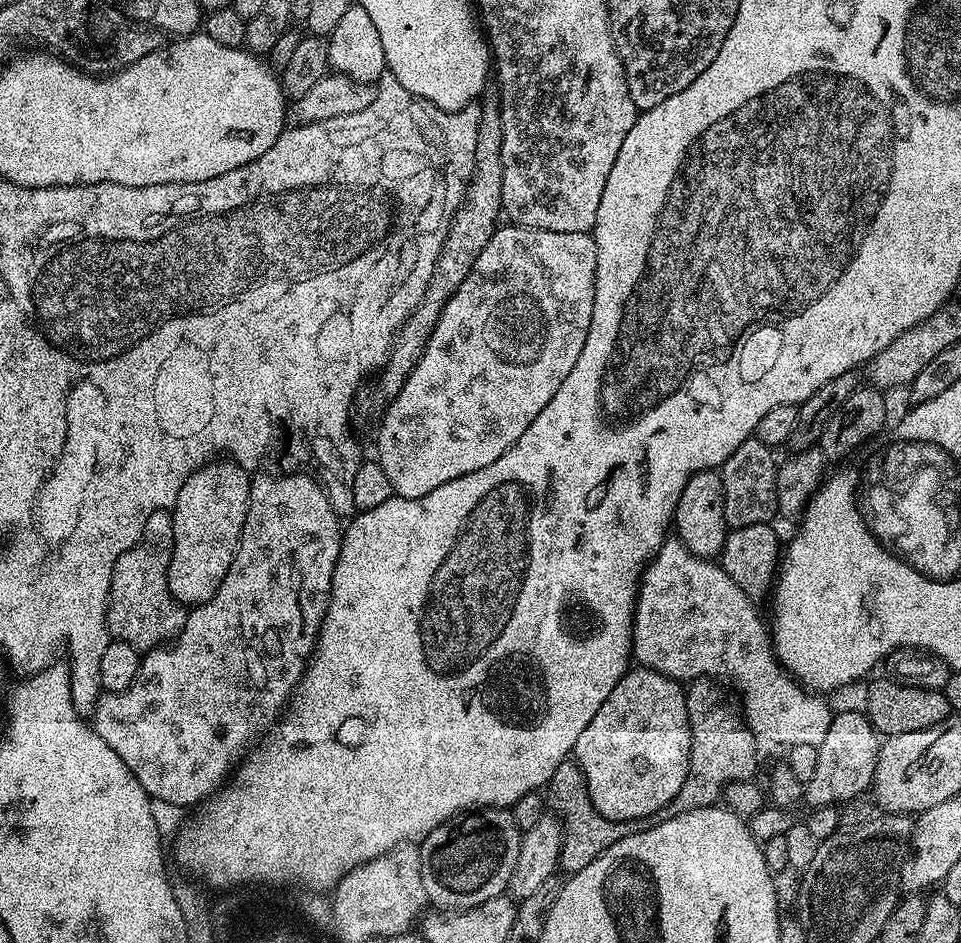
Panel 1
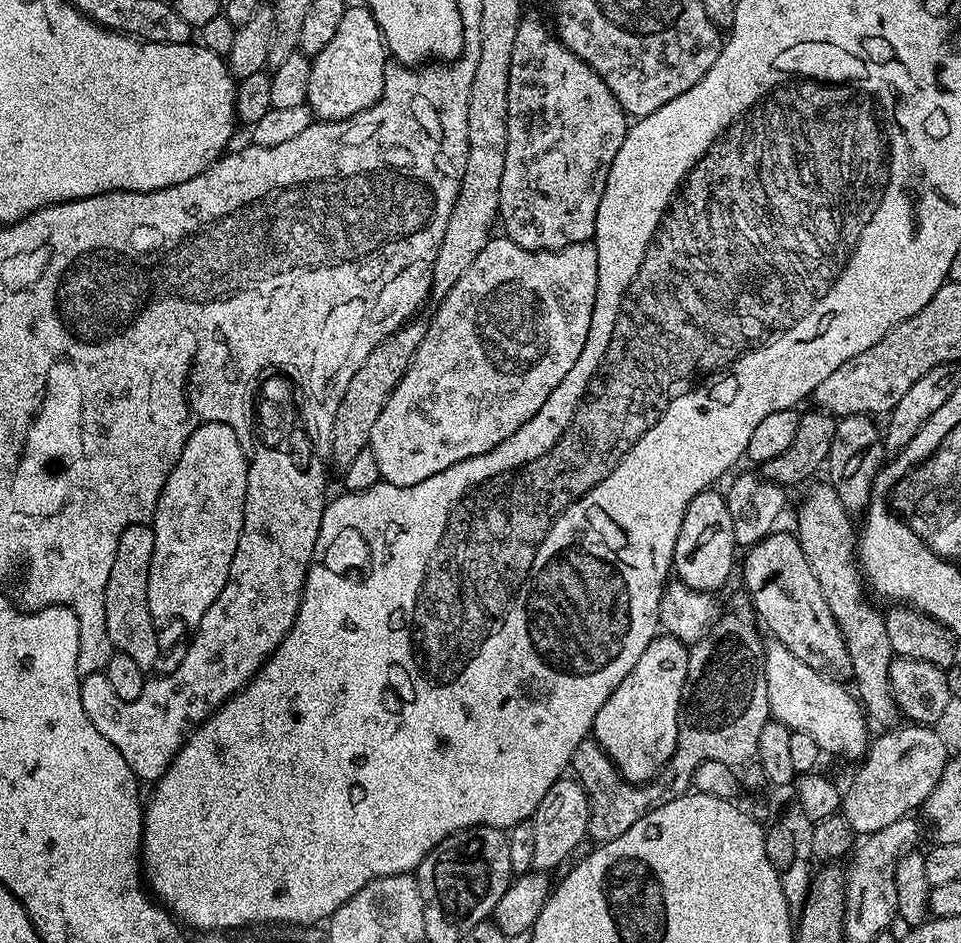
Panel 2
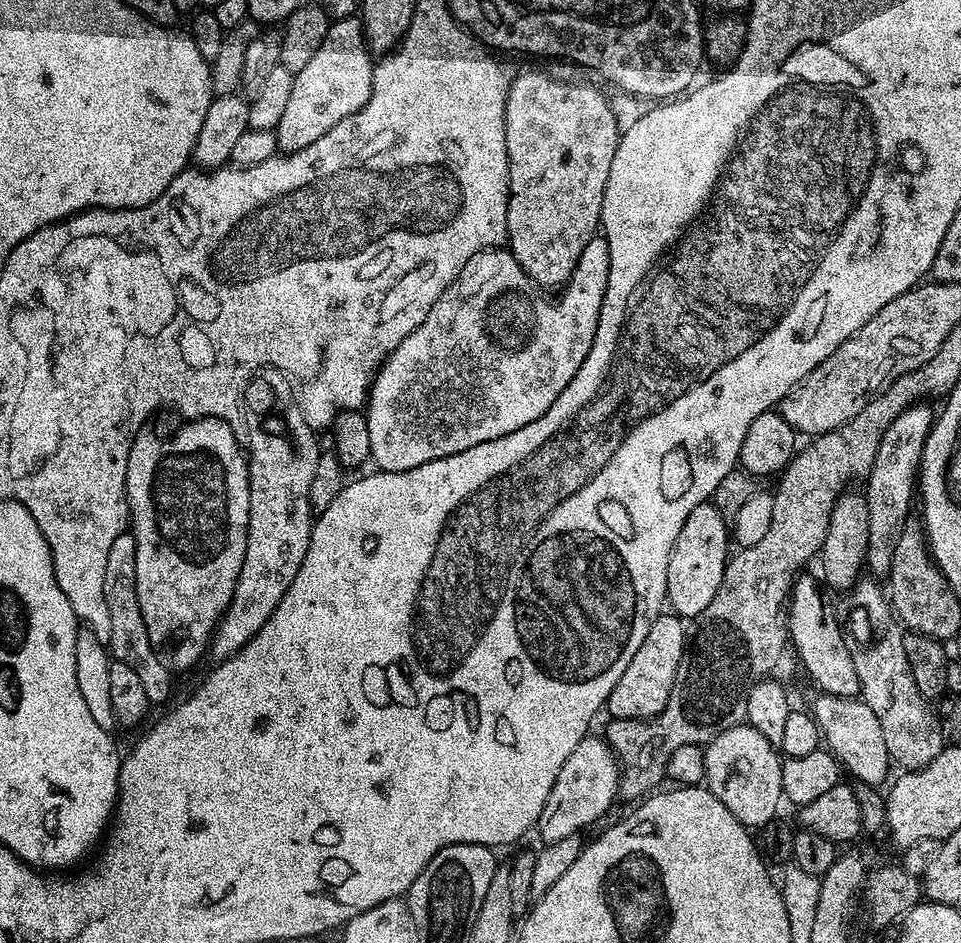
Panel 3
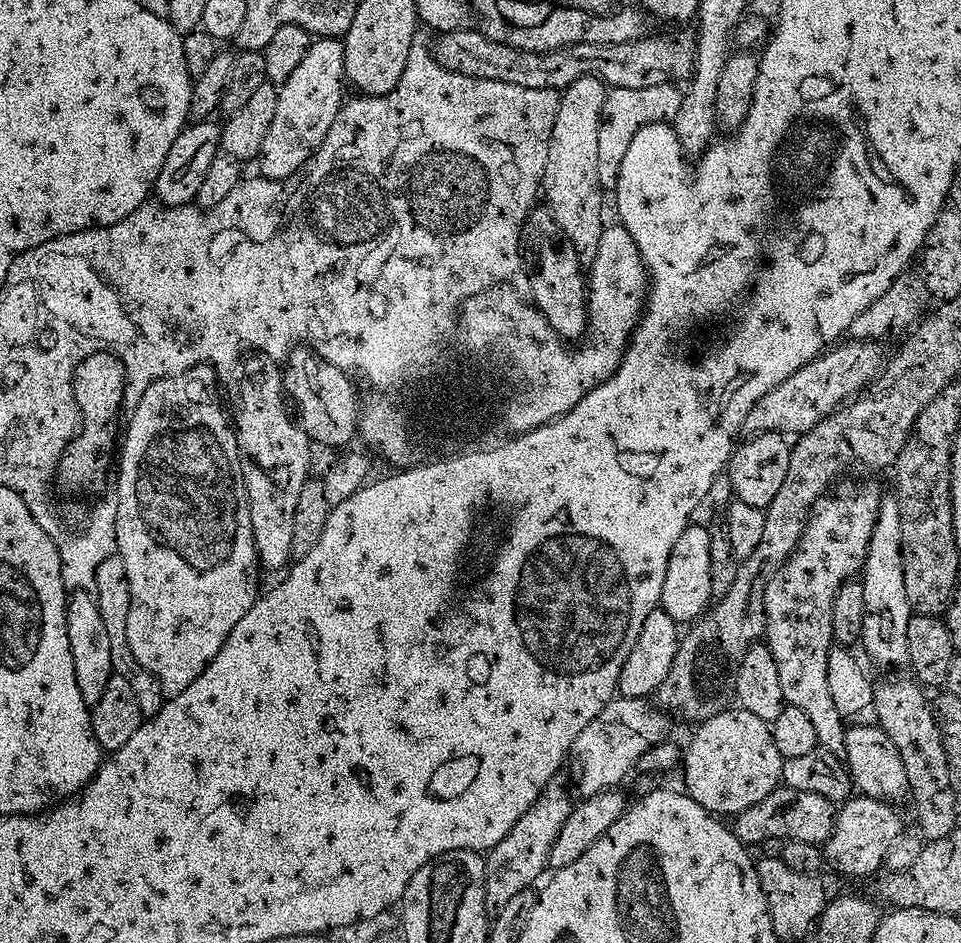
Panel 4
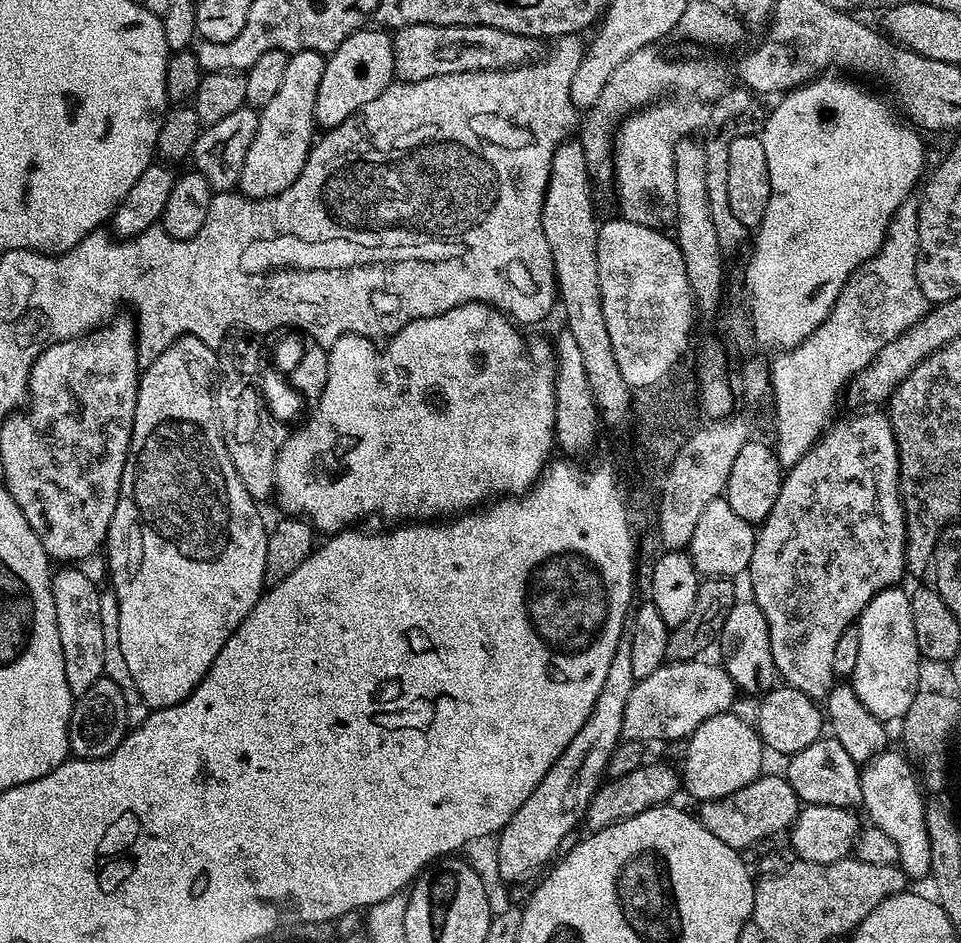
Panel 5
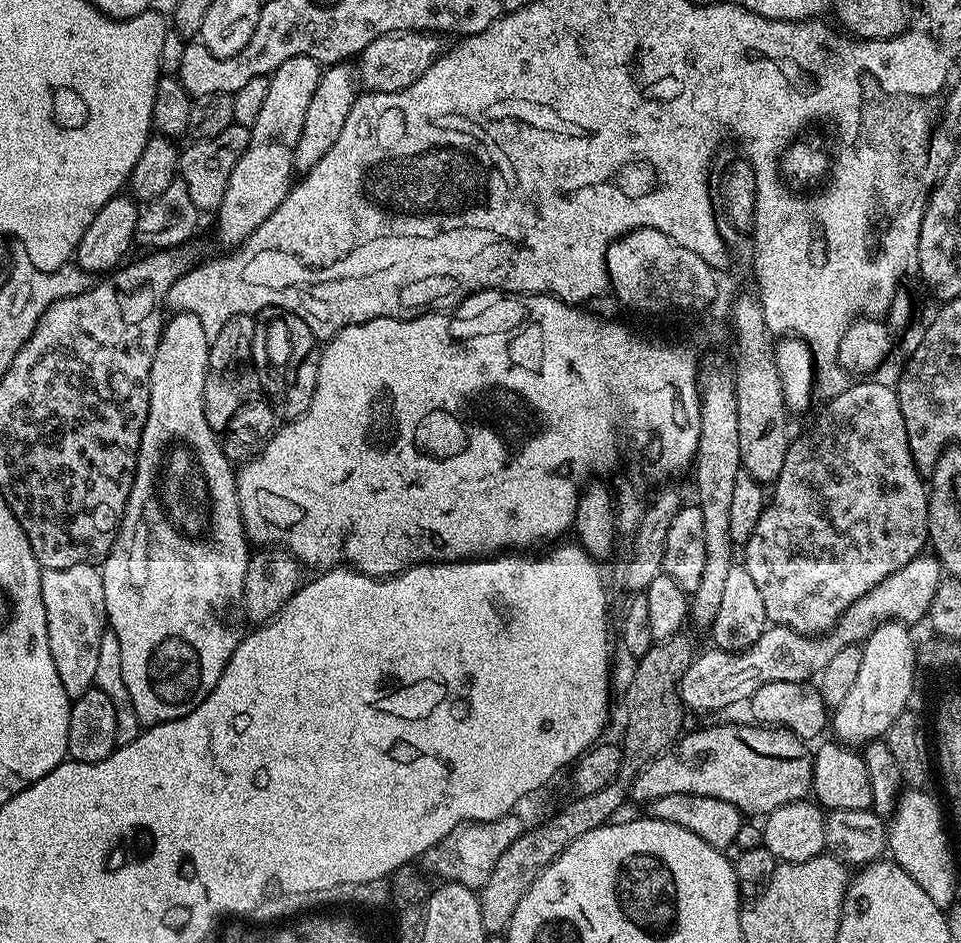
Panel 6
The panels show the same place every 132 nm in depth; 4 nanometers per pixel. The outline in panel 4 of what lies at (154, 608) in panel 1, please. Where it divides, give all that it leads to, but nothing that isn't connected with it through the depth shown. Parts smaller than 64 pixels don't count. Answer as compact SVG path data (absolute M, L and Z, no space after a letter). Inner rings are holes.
M114 554L106 558L102 566L98 566L94 595L98 610L102 614L102 636L108 639L106 651L111 671L126 678L126 682L130 682L141 717L151 718L154 714L158 714L158 710L162 710L166 697L160 688L158 678L154 678L150 670L140 665L138 658L134 658L134 653L130 650L130 642L126 642L126 618L130 615L130 582L126 578L126 562L120 555Z

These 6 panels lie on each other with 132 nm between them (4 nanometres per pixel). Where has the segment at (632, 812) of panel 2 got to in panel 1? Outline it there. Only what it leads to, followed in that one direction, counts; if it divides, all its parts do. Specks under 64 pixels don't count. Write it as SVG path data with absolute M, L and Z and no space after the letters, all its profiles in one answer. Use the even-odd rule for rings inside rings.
M708 678L691 681L684 697L692 735L690 766L682 790L664 807L664 816L686 814L695 808L713 807L723 797L725 788L739 780L751 780L756 772L758 741L739 711L732 709L719 683ZM572 758L563 760L558 766L558 770L554 770L554 774L546 786L546 804L559 820L562 829L558 868L564 874L586 870L586 866L590 866L590 862L594 862L594 858L598 858L603 852L610 850L610 846L614 846L614 842L635 832L646 830L650 826L658 826L658 822L662 819L661 813L658 812L641 820L626 822L614 822L602 818L602 814L598 814L598 810L594 810L594 806L590 802L586 778L580 767L576 765L575 759Z

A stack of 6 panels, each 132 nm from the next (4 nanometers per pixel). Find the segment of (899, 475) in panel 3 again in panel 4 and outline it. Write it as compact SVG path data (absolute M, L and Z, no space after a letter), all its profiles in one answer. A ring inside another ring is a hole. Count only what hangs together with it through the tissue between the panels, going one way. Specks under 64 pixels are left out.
M888 494L880 501L878 518L874 522L874 534L870 534L870 546L866 550L864 567L862 569L862 583L864 586L864 625L860 640L864 644L864 652L876 664L888 668L884 670L896 670L908 663L908 651L906 650L906 626L914 615L910 602L906 598L906 581L902 578L902 518L900 507L895 495Z

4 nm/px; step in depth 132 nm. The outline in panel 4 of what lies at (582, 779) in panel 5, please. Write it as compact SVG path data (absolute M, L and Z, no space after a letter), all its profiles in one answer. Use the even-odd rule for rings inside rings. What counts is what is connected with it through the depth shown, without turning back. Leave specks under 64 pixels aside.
M557 774L545 786L542 794L534 798L534 806L530 806L530 810L526 810L526 814L522 814L514 826L510 826L510 834L488 849L484 856L484 901L490 910L506 906L506 902L510 902L518 890L532 888L535 880L546 872L550 846L554 846L554 838L558 838L558 830L562 830L562 822L570 818L574 807L573 793L569 781L565 780L563 775Z

